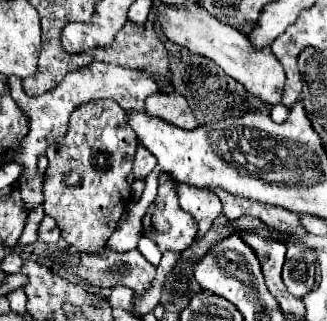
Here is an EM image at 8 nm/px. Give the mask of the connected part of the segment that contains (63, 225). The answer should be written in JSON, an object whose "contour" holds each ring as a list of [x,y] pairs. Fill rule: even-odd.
{"contour":[[[90,100],[72,112],[66,136],[46,150],[50,164],[44,174],[44,212],[56,220],[58,228],[62,230],[64,242],[78,252],[98,254],[116,230],[116,224],[124,214],[126,204],[132,200],[132,162],[140,142],[134,136],[134,130],[126,124],[124,114],[126,112],[118,108],[114,100]]]}

